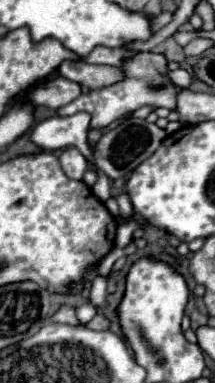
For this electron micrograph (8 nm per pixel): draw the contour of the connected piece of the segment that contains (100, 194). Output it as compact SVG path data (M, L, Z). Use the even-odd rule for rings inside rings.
M96 169L96 175L98 175L98 181L94 183L92 191L100 201L106 201L110 197L110 179L100 169Z

